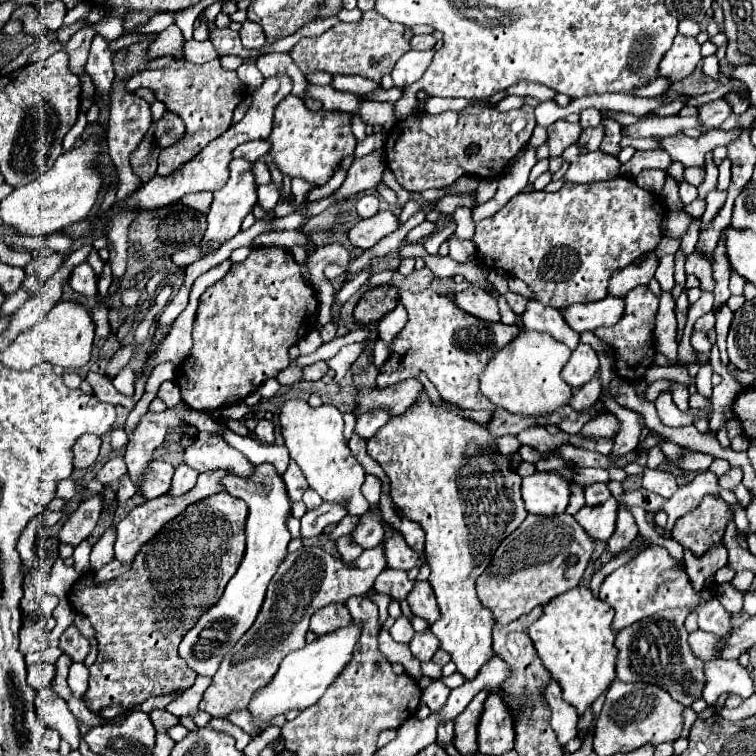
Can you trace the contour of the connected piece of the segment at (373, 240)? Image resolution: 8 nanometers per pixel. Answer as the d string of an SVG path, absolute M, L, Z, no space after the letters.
M381 211L369 219L361 219L349 231L349 241L361 249L369 249L395 229L399 229L399 217L391 211Z

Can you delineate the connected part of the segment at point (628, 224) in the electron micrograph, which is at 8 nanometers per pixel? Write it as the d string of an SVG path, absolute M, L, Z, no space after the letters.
M631 177L591 183L567 181L557 193L533 191L511 197L495 215L477 223L473 245L477 249L477 259L487 267L515 275L537 293L537 299L543 305L563 309L573 303L589 303L607 297L607 283L613 271L619 271L641 255L655 251L663 237L661 213L665 213L665 207L659 197L641 189Z

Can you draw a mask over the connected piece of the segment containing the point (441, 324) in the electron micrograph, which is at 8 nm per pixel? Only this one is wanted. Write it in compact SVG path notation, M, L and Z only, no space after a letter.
M433 289L421 293L401 291L401 303L409 313L409 321L391 343L391 355L377 375L377 387L417 379L423 373L445 401L461 409L493 411L495 405L479 389L479 375L487 359L503 349L519 333L519 327L481 321L459 309L453 297Z

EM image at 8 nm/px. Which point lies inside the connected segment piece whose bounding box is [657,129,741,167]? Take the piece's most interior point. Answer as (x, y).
(686, 150)

